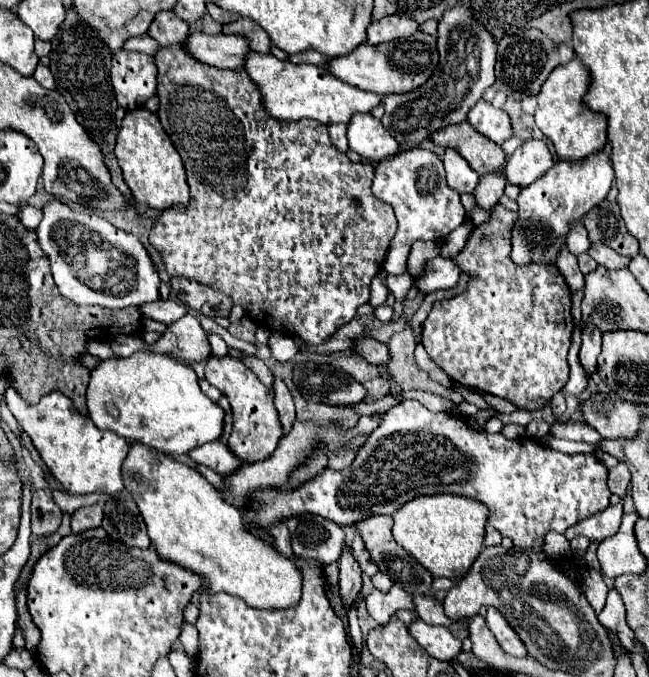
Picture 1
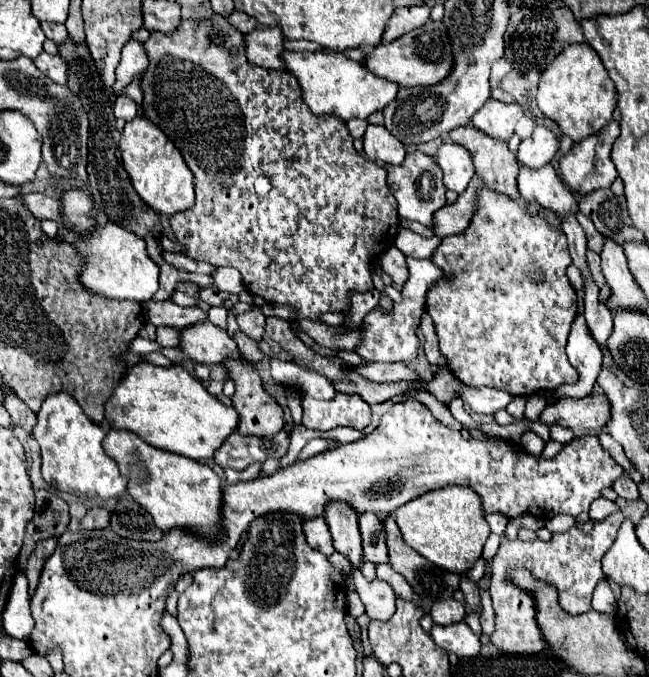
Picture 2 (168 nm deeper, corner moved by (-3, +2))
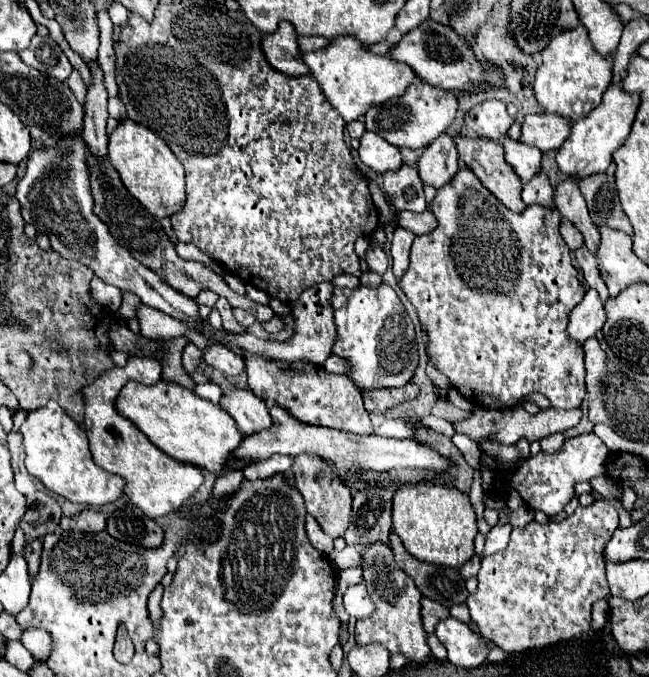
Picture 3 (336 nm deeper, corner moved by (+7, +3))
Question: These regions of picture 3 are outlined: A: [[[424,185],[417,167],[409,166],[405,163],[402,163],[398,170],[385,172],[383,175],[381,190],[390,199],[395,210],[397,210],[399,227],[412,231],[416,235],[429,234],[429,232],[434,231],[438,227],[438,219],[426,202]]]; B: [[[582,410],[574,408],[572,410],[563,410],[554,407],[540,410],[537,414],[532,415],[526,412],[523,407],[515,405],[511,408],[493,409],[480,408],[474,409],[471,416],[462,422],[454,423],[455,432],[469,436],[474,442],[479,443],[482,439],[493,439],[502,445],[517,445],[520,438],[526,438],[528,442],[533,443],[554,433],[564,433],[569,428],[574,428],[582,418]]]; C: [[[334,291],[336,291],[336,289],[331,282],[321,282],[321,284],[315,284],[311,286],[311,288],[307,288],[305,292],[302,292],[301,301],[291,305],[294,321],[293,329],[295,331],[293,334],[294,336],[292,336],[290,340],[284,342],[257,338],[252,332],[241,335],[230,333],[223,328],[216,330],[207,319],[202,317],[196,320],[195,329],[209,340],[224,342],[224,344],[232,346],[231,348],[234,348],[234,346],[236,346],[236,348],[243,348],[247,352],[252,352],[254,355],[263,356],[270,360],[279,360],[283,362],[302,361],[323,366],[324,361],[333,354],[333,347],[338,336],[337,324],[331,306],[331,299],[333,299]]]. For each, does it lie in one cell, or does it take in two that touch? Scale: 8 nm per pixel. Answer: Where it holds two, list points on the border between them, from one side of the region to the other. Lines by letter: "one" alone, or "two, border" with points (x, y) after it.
A: two, border (428, 206), (420, 212), (408, 210), (397, 212)
B: one
C: one

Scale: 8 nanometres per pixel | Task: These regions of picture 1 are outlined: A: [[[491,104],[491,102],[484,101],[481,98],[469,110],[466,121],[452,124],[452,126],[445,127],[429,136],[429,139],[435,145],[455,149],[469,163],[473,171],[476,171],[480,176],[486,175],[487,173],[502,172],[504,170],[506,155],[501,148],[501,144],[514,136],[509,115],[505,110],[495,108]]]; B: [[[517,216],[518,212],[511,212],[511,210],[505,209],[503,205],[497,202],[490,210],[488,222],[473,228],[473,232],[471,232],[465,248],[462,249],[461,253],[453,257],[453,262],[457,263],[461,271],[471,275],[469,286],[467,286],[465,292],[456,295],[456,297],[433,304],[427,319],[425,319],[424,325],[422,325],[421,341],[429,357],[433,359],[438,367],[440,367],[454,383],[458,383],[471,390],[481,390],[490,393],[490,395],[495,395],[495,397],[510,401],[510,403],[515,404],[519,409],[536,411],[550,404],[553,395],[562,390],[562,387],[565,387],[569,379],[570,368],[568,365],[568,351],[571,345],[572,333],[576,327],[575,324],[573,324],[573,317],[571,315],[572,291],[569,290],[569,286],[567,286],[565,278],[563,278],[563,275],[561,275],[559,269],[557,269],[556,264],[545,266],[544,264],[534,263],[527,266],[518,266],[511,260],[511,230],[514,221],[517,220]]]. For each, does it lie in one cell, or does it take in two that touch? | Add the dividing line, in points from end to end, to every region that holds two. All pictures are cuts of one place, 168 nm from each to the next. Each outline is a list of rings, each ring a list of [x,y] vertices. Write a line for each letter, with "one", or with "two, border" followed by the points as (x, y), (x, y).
A: two, border (467, 120), (482, 134), (500, 145)
B: one

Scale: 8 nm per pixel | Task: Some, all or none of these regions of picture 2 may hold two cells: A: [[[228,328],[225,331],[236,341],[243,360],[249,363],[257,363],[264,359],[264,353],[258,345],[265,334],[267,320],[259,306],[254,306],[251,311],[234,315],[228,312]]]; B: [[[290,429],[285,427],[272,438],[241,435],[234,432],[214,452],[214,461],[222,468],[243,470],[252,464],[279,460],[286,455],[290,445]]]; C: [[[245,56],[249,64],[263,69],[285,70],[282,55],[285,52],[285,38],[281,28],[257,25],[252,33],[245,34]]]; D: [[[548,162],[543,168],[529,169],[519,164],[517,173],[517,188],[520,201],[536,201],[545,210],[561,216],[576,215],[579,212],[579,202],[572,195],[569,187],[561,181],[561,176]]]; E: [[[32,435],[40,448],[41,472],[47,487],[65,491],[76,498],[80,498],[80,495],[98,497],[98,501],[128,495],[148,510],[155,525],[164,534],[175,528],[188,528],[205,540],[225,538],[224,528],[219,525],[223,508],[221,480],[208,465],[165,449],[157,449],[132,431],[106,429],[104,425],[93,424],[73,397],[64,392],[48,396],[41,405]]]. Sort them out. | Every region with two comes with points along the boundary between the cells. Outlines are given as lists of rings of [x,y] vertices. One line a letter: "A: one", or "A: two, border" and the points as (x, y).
A: two, border (237, 315), (235, 319), (239, 328), (258, 341)
B: one
C: one
D: one
E: two, border (107, 429), (106, 434), (101, 440), (101, 445), (105, 453), (127, 479), (126, 494)

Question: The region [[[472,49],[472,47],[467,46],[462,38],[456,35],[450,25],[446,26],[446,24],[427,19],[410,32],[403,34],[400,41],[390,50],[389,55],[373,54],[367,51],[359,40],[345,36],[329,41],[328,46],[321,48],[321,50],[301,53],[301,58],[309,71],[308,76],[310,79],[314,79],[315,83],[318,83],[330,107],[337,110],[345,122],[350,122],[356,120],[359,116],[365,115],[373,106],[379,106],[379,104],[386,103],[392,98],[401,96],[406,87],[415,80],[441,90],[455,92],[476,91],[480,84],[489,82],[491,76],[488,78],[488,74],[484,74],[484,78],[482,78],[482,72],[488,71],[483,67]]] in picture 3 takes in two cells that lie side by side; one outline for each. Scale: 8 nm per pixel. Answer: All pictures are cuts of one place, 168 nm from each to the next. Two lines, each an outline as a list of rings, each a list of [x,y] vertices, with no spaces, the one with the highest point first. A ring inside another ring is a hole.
[[[427,19],[401,36],[400,41],[390,50],[389,58],[412,68],[417,81],[441,90],[471,92],[476,91],[483,82],[491,80],[488,74],[482,78],[482,72],[488,71],[472,49],[456,35],[450,25]]]
[[[345,36],[329,41],[321,50],[301,53],[303,64],[306,64],[310,79],[318,83],[327,103],[333,107],[345,122],[356,120],[365,115],[373,106],[401,96],[406,87],[416,80],[412,68],[396,62],[389,55],[376,55],[367,51],[362,42]]]

